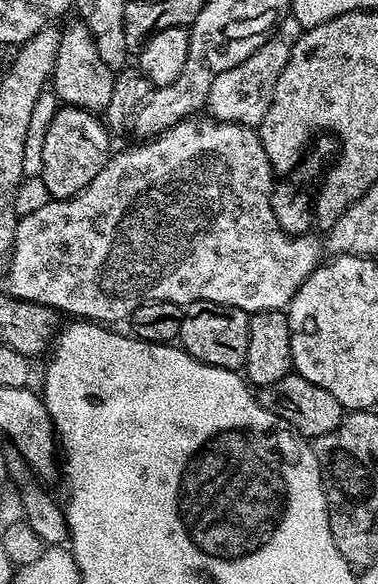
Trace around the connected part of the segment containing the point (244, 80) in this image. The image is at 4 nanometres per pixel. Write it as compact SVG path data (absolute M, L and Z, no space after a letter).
M283 18L279 22L267 38L266 43L260 45L260 49L256 49L256 53L252 53L252 57L248 57L248 61L240 61L240 65L228 69L228 73L220 73L220 77L216 77L216 81L212 81L212 93L208 93L208 101L205 106L209 118L216 119L220 123L239 123L242 127L252 128L257 128L258 124L264 121L264 113L268 113L268 109L272 105L272 93L276 93L276 81L280 81L280 73L284 73L284 65L288 65L288 57L292 57L292 49L296 49L296 41L300 41L304 30L301 18L290 18Z

